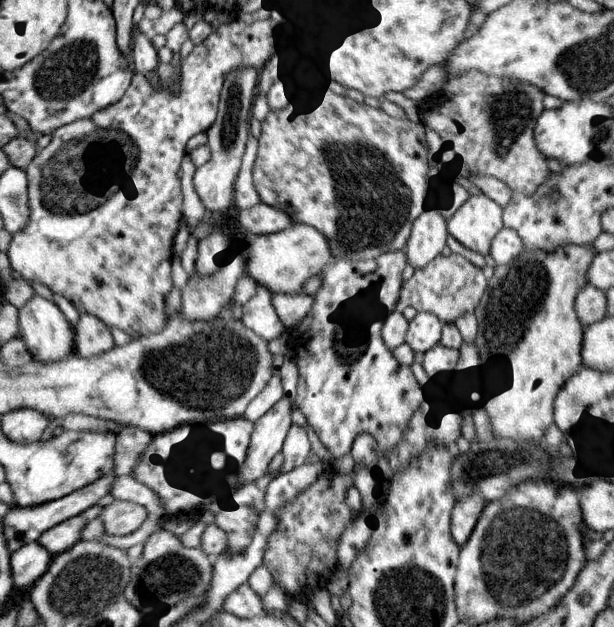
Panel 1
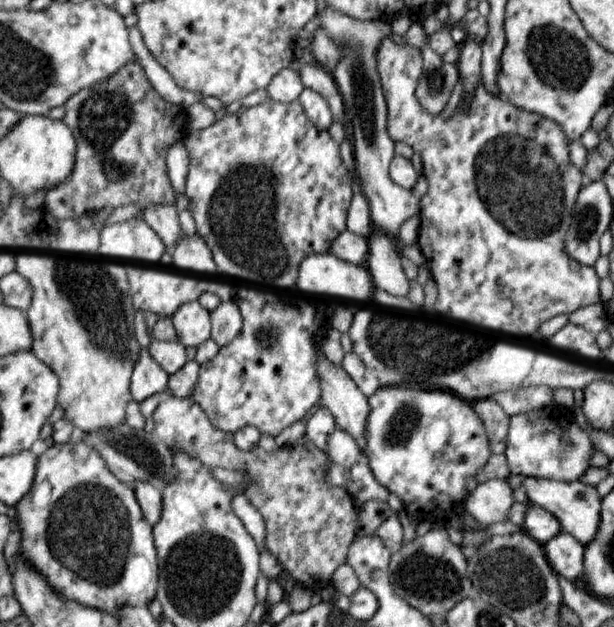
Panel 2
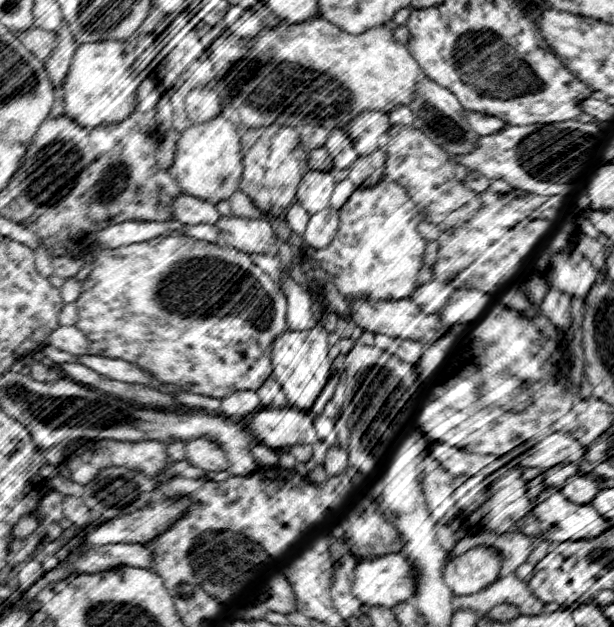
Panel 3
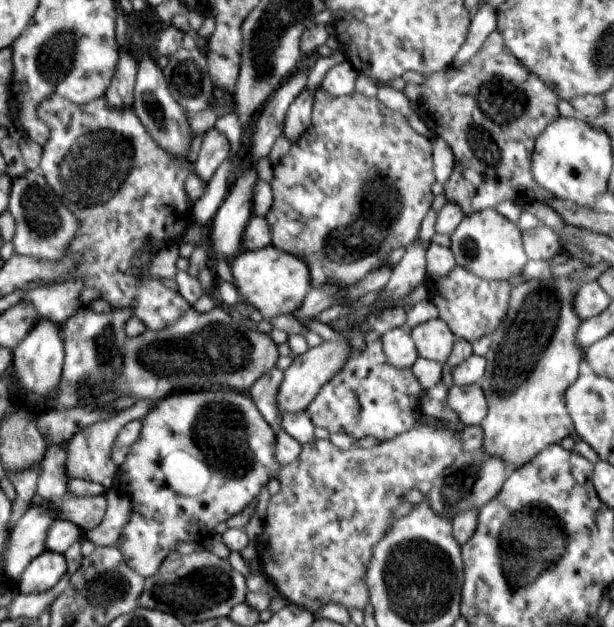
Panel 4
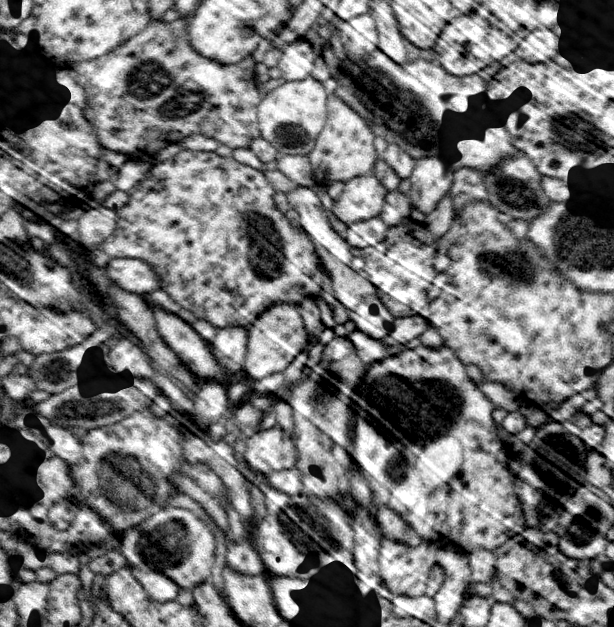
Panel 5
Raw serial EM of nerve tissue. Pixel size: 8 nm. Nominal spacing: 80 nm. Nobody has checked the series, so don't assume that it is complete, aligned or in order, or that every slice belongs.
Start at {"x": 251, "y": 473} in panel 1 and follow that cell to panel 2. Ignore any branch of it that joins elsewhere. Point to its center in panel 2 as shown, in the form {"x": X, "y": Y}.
{"x": 337, "y": 392}

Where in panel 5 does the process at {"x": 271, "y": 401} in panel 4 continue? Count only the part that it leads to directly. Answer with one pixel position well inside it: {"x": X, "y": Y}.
{"x": 369, "y": 349}

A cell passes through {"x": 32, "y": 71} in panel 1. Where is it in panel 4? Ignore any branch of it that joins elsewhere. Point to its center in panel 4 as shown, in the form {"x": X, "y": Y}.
{"x": 70, "y": 50}

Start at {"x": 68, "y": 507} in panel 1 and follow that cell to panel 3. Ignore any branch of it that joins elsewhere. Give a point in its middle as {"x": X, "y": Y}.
{"x": 564, "y": 521}

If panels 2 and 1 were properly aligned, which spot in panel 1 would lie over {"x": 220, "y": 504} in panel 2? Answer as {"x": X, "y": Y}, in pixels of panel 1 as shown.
{"x": 395, "y": 528}

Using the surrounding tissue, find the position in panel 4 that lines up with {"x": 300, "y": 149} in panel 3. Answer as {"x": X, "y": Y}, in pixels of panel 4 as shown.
{"x": 469, "y": 330}

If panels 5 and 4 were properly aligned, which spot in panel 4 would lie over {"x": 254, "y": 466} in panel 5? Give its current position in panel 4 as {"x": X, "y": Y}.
{"x": 148, "y": 291}

